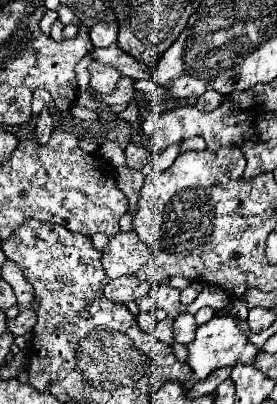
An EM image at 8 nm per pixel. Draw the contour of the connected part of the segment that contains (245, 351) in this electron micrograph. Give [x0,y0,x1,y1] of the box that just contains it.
[187,315,261,379]

